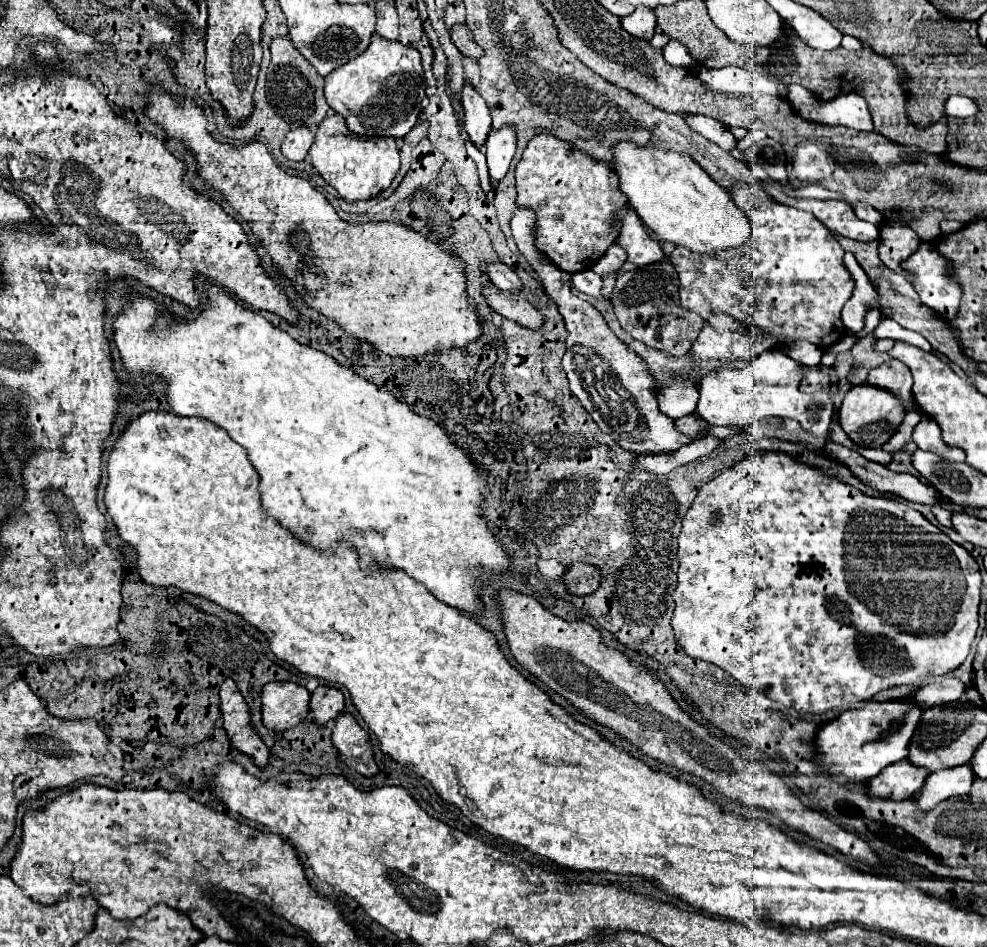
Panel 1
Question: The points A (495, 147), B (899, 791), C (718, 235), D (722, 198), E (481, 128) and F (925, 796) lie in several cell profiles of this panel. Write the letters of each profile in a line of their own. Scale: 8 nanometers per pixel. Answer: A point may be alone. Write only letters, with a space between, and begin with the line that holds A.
A
B
C D
E
F

